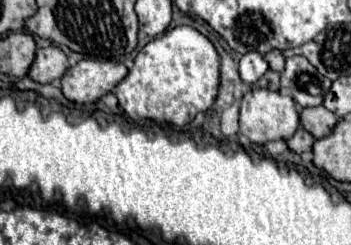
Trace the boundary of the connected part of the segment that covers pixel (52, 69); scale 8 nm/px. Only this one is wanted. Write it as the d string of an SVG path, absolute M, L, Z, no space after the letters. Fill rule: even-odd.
M50 45L36 51L36 61L32 63L28 75L38 83L52 83L54 79L60 79L68 67L66 55L58 47Z

